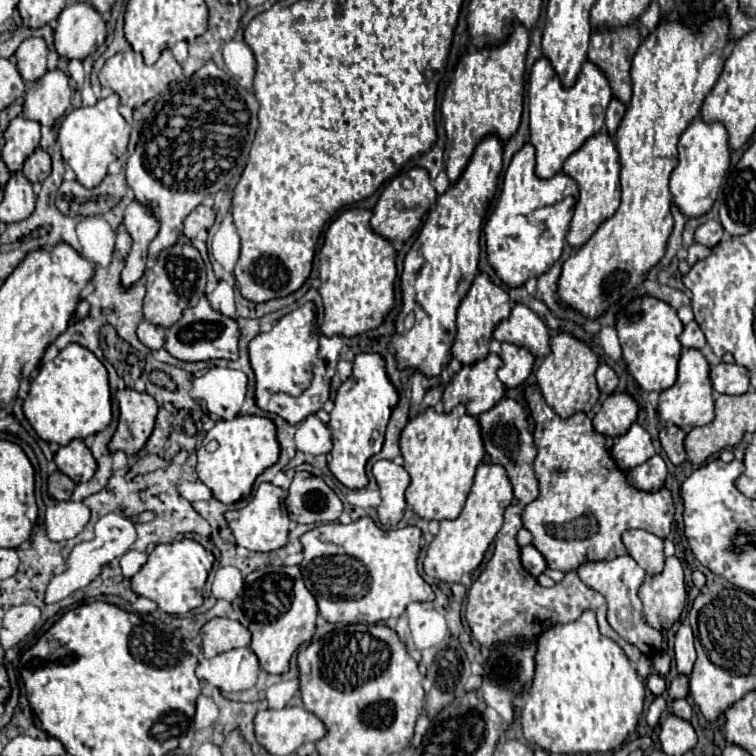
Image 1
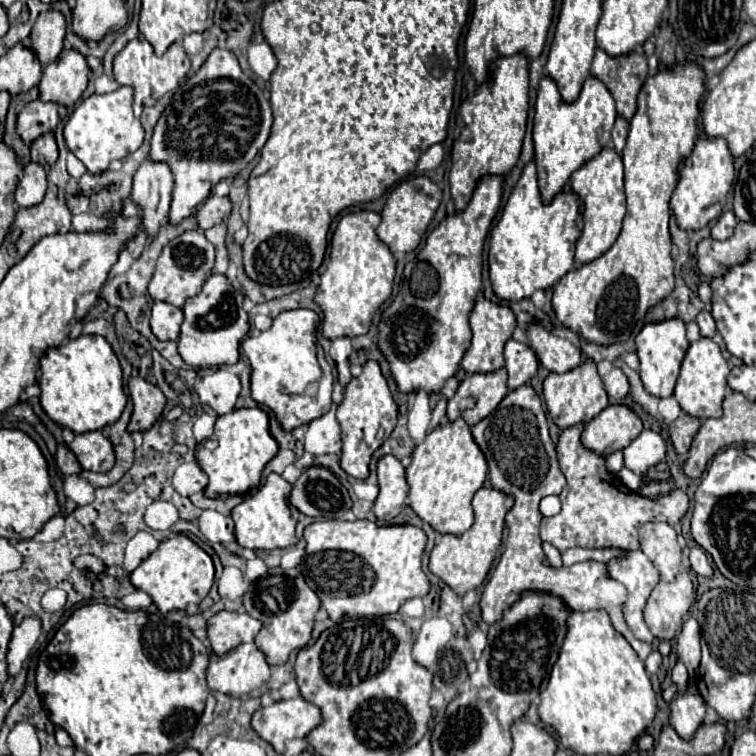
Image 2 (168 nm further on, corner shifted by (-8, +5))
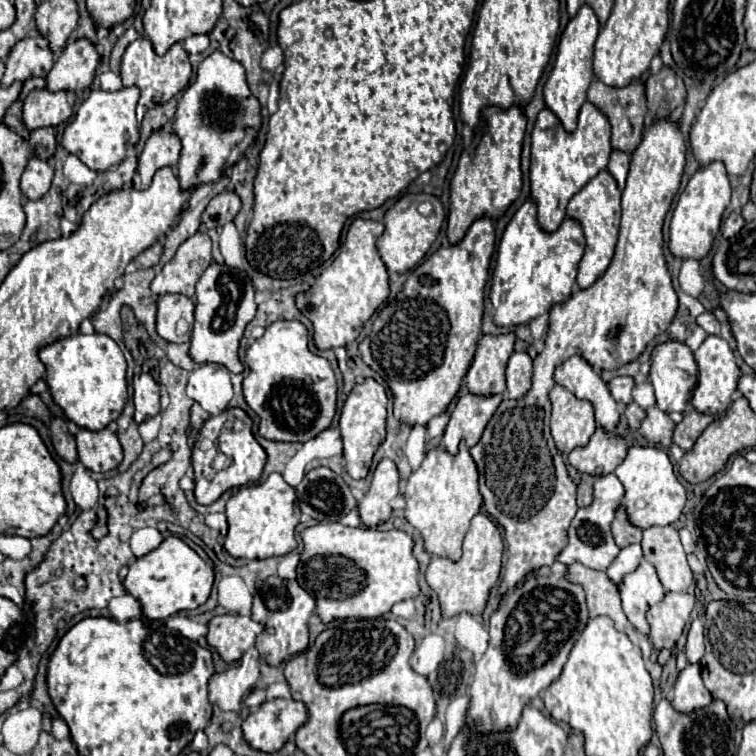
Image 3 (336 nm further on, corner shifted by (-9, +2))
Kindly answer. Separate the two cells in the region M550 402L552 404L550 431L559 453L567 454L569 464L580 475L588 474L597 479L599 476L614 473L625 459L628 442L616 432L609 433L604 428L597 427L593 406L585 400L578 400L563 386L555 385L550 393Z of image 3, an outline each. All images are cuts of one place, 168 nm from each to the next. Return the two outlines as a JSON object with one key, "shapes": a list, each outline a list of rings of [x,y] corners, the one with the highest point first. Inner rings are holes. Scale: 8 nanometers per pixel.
{"shapes":[[[[558,385],[550,393],[550,402],[550,431],[559,453],[569,455],[573,449],[585,447],[597,427],[593,406]]],[[[596,427],[585,447],[575,448],[567,455],[569,464],[578,474],[588,474],[594,479],[612,474],[625,459],[628,442],[616,432],[609,433]]]]}

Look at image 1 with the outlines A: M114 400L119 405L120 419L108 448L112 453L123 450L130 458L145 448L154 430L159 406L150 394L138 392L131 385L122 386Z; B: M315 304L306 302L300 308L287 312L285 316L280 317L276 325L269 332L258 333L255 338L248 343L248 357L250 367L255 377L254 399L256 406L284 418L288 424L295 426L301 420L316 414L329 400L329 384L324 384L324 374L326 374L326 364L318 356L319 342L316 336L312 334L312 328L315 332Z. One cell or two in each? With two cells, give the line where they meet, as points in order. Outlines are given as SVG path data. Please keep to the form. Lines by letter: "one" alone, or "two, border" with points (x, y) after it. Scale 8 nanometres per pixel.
A: one
B: one

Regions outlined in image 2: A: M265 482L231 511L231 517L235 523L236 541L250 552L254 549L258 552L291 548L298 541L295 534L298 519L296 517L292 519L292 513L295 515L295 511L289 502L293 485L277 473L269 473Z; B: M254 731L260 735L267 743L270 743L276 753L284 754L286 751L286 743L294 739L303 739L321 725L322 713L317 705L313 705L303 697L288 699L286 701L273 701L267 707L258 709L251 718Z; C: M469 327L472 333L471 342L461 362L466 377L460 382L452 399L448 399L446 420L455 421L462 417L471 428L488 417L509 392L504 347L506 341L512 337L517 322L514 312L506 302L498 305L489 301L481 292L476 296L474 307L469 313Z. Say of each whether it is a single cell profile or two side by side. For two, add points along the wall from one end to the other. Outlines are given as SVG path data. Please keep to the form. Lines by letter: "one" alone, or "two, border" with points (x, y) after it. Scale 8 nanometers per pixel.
A: one
B: one
C: two, border (504, 366), (491, 371), (466, 374)

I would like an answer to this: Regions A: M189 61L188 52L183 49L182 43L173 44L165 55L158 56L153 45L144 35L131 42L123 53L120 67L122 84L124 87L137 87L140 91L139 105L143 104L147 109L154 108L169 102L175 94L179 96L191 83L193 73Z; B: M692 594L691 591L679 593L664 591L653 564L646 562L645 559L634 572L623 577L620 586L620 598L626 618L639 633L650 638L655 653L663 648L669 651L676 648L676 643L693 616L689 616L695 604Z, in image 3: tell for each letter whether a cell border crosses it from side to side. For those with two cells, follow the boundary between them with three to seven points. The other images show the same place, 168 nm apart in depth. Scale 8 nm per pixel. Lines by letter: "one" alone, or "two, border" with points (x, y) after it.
A: one
B: two, border (666, 592), (645, 613), (645, 619), (649, 626), (648, 635)

